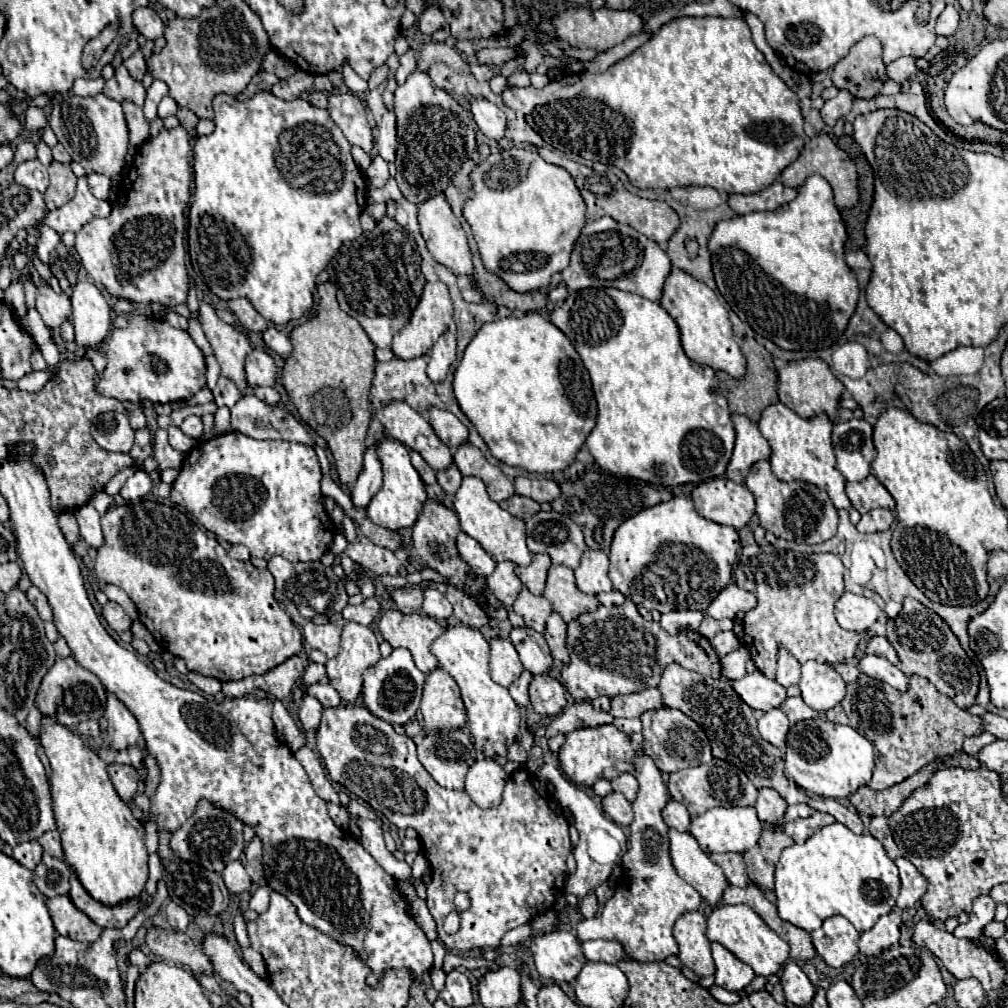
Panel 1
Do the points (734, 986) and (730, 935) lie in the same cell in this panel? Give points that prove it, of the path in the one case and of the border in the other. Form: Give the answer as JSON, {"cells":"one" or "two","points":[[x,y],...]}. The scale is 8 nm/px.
{"cells":"two","points":[[712,943],[719,942],[721,946],[724,946],[731,954],[734,954],[735,958],[750,966],[756,975]]}

